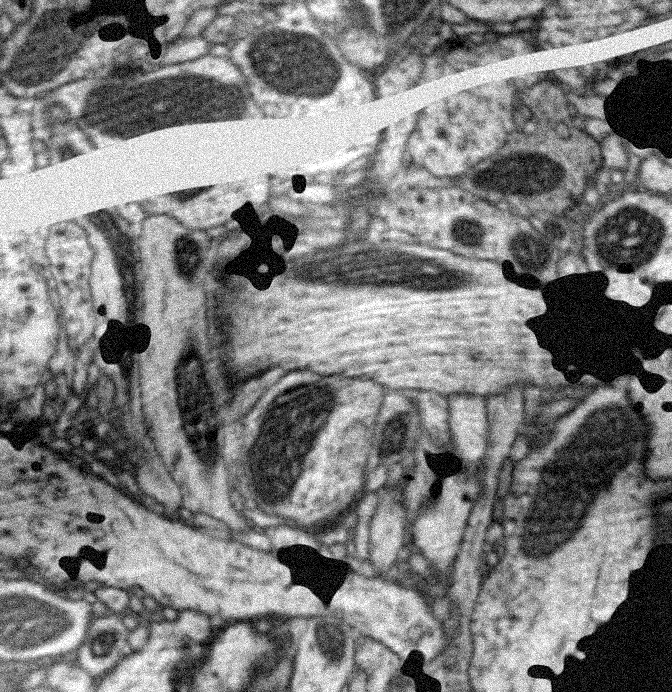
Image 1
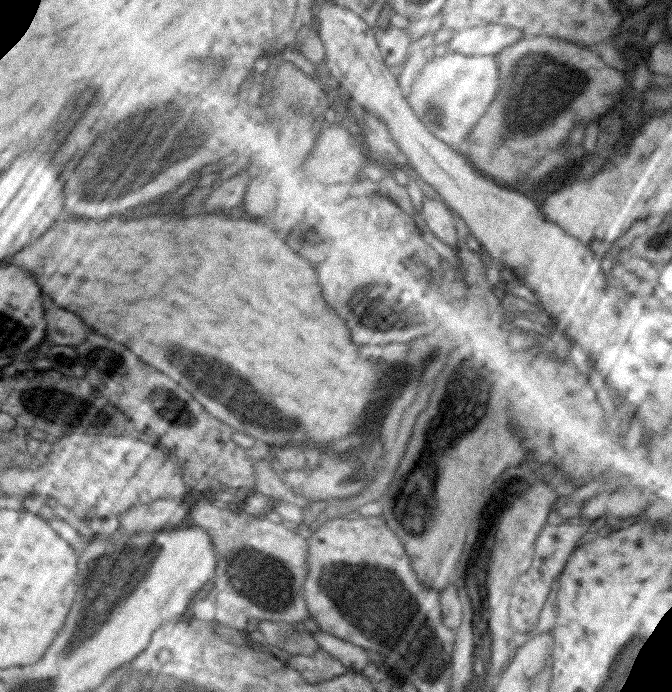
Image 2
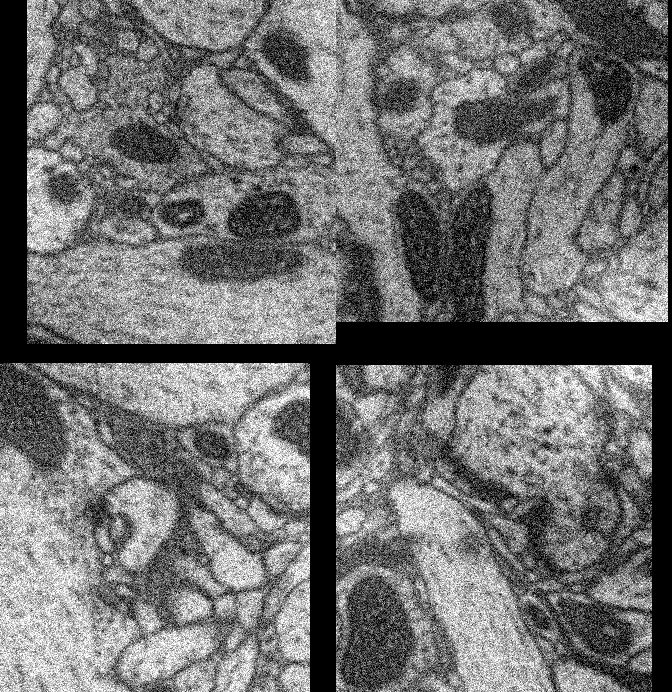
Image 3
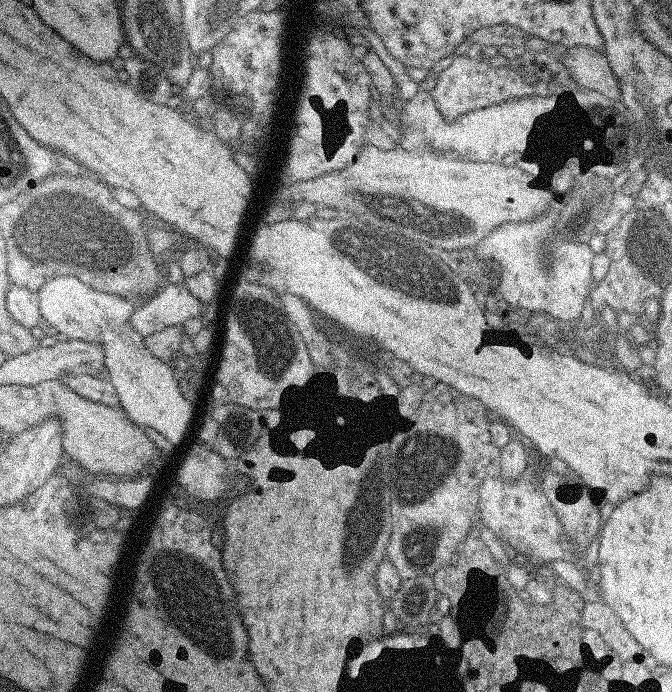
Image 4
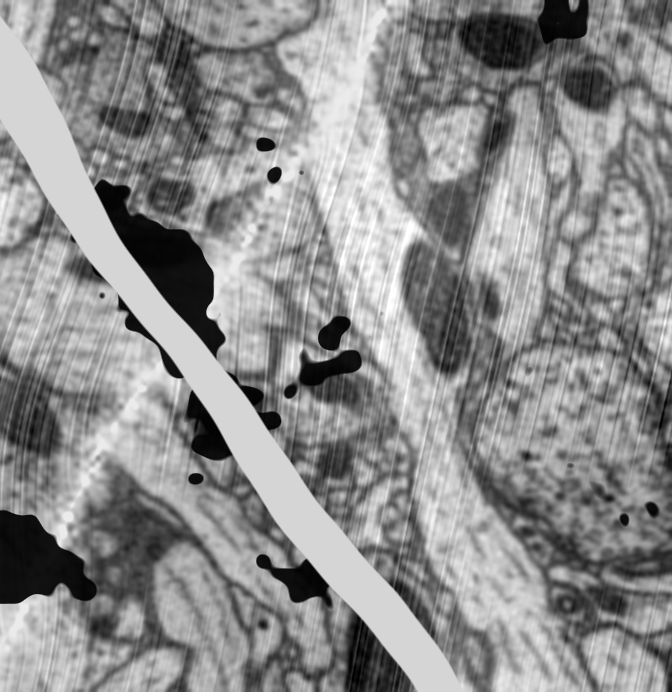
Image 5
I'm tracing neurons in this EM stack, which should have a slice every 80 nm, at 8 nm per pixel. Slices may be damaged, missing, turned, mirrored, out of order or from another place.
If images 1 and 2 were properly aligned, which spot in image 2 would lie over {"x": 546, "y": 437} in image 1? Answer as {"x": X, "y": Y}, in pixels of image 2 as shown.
{"x": 183, "y": 174}

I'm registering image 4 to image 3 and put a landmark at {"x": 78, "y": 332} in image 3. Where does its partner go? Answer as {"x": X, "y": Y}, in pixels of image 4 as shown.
{"x": 255, "y": 601}

